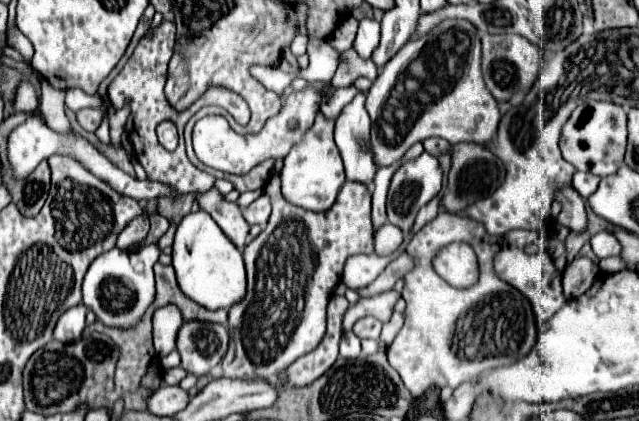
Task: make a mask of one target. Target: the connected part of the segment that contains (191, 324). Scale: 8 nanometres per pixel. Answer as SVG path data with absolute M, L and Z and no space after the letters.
M188 320L180 326L176 336L176 350L182 358L180 366L196 376L204 376L226 354L228 328L224 324L206 324Z

